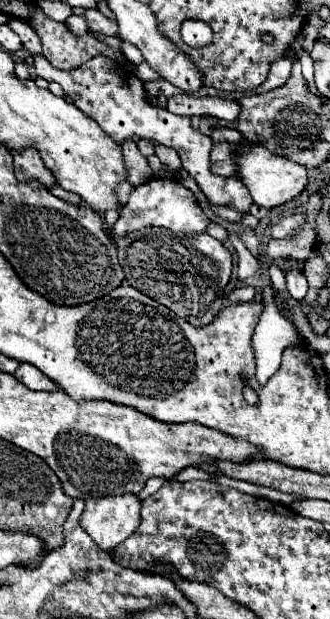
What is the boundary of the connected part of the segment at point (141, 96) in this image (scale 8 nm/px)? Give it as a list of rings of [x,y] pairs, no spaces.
[[[34,55],[34,71],[36,75],[44,77],[46,81],[56,81],[62,85],[66,97],[72,99],[76,107],[86,107],[86,115],[100,123],[100,127],[118,143],[124,143],[132,139],[134,135],[140,139],[148,139],[154,143],[160,143],[164,147],[174,149],[180,159],[182,167],[196,179],[202,193],[208,197],[208,201],[216,207],[234,207],[238,213],[248,213],[252,205],[250,191],[238,177],[220,177],[210,173],[210,149],[212,139],[200,131],[194,131],[190,127],[188,117],[178,117],[174,113],[168,113],[166,109],[160,109],[152,105],[146,99],[144,85],[134,75],[126,73],[116,61],[110,61],[106,55],[92,57],[88,63],[72,69],[72,71],[60,71],[46,57]]]

